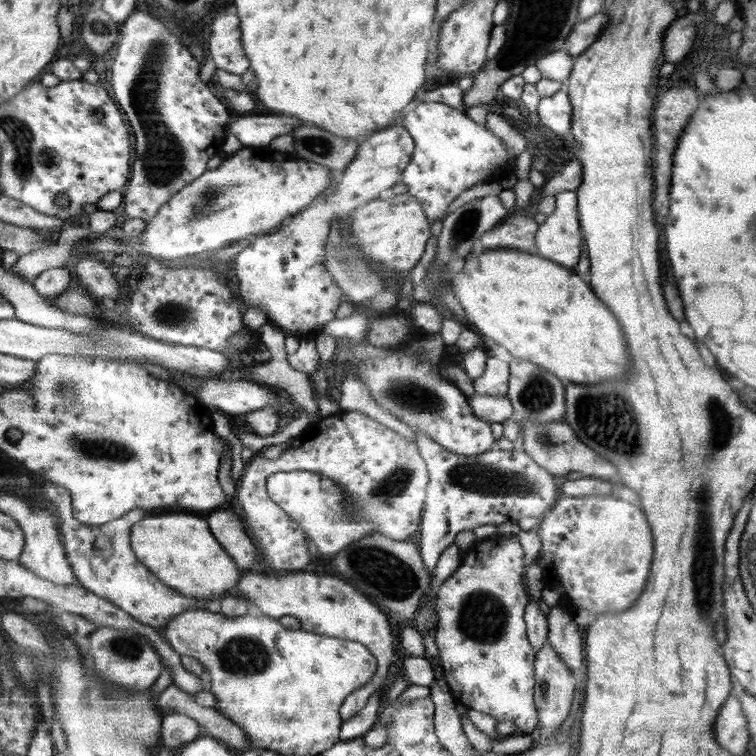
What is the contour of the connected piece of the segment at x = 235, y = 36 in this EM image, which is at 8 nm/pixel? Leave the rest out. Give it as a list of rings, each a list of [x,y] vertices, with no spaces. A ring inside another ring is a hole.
[[[236,12],[220,14],[212,24],[208,49],[217,68],[241,76],[250,69],[242,50],[239,17]]]

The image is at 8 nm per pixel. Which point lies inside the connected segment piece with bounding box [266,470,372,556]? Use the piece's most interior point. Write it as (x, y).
(313, 501)

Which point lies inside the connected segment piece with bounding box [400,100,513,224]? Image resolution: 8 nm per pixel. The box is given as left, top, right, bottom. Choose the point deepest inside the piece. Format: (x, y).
(452, 153)

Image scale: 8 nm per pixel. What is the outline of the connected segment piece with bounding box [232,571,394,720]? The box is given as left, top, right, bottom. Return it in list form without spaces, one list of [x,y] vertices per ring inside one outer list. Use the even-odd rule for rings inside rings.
[[[246,574],[238,579],[238,584],[232,590],[234,596],[244,599],[252,605],[254,613],[265,614],[270,618],[279,619],[281,616],[293,616],[299,619],[301,628],[306,632],[328,635],[335,639],[353,640],[363,644],[377,660],[377,671],[358,690],[351,692],[339,708],[342,720],[352,718],[359,710],[366,706],[368,698],[376,692],[386,676],[388,666],[394,660],[394,636],[390,629],[390,622],[382,611],[374,606],[374,602],[366,598],[362,592],[352,584],[342,582],[340,578],[332,576],[318,576],[318,574],[290,574],[290,576],[262,576],[262,574]]]

